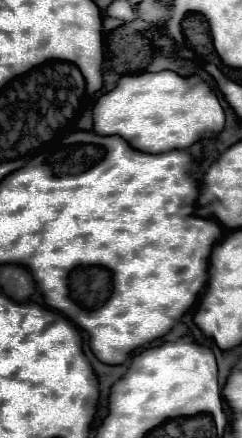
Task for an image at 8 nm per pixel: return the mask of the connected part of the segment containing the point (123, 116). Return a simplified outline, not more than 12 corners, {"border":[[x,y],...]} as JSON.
{"border":[[125,75],[93,107],[95,131],[149,153],[225,127],[199,77]]}

